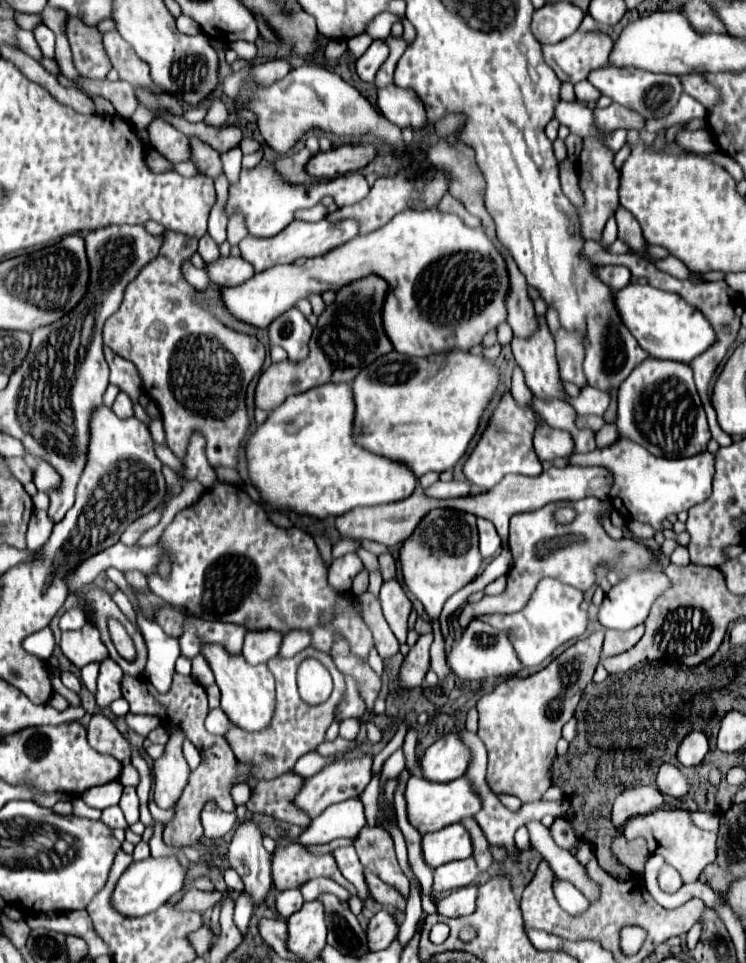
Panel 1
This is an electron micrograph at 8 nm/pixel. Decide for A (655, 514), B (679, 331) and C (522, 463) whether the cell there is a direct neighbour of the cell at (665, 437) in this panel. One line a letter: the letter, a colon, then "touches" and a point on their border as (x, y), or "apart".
A: touches (655, 454)
B: touches (669, 359)
C: apart

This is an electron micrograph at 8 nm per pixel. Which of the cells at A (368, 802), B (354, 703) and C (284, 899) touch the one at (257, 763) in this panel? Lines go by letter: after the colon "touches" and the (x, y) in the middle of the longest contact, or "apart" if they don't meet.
A: apart
B: touches (341, 698)
C: apart

